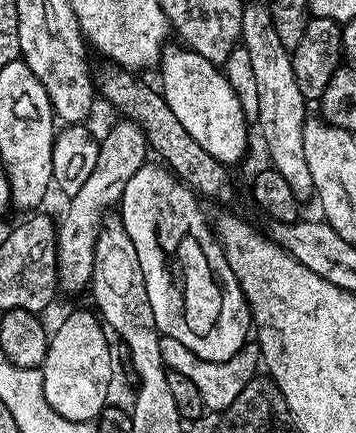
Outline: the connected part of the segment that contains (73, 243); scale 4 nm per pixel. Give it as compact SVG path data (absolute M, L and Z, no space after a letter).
M118 119L98 142L96 167L92 167L92 175L88 175L84 187L76 191L76 195L65 202L66 214L57 222L58 231L58 283L61 292L70 293L73 289L82 289L91 284L94 276L94 252L98 231L102 228L104 218L110 209L119 204L124 195L124 187L128 187L128 179L136 175L140 166L147 164L148 146L142 128L135 121Z

